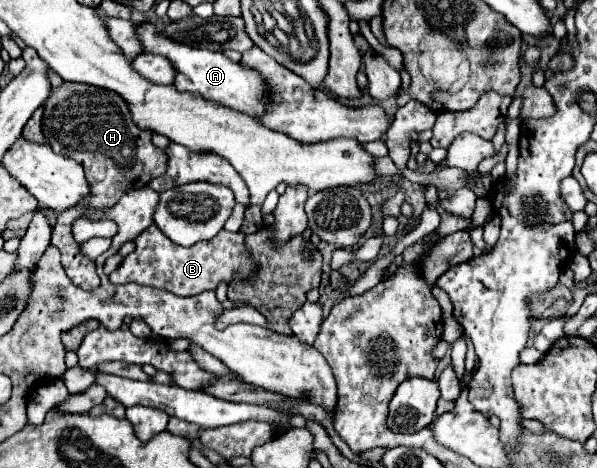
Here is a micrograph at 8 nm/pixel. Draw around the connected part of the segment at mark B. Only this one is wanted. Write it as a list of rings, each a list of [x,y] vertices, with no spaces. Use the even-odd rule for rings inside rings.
[[[149,226],[135,238],[135,252],[125,258],[125,262],[111,274],[111,282],[125,284],[137,282],[153,288],[163,288],[179,296],[195,296],[203,290],[215,290],[221,280],[231,280],[237,276],[249,278],[255,272],[255,260],[245,252],[241,232],[221,230],[215,240],[199,242],[191,248],[173,244],[157,226]]]

